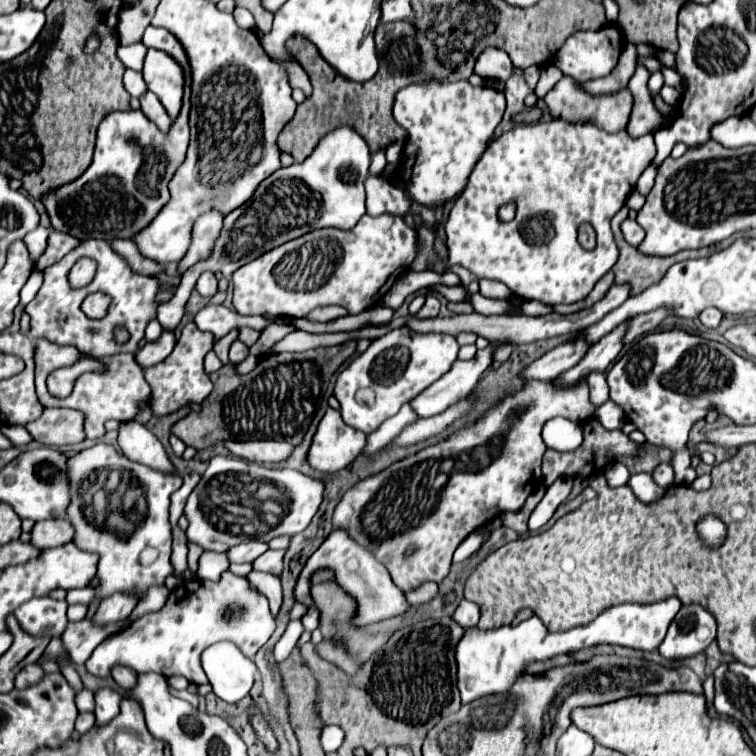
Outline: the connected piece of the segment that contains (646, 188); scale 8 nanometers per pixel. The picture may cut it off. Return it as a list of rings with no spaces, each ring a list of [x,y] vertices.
[[[650,163],[650,165],[644,169],[642,177],[638,179],[636,189],[638,189],[642,195],[648,195],[648,193],[650,193],[650,189],[654,187],[654,179],[656,179],[656,165],[654,165],[654,163]]]

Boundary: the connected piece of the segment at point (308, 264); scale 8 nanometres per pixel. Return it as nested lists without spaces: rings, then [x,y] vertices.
[[[364,215],[352,229],[316,229],[310,231],[286,245],[280,245],[252,263],[240,267],[234,273],[234,309],[240,315],[282,315],[282,317],[304,317],[308,311],[320,305],[340,305],[350,315],[358,315],[382,301],[382,297],[390,291],[390,287],[404,275],[412,261],[418,255],[418,239],[416,231],[410,229],[404,219],[380,215],[370,217]]]

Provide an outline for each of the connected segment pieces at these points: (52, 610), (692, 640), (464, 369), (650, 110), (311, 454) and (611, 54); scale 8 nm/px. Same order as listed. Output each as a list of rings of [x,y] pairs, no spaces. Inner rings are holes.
[[[36,597],[22,603],[14,611],[14,617],[18,619],[20,627],[30,635],[60,637],[68,625],[66,607],[66,601],[56,601],[52,597]]]
[[[698,603],[682,605],[658,651],[666,659],[684,659],[704,651],[716,639],[714,615]]]
[[[492,341],[486,349],[480,349],[474,359],[456,361],[450,373],[446,373],[442,379],[432,383],[410,401],[414,411],[420,417],[434,417],[468,395],[478,385],[482,373],[492,365],[492,357],[498,347],[502,347],[502,341]]]
[[[637,65],[632,79],[628,83],[628,89],[633,95],[632,117],[628,123],[628,133],[632,137],[654,133],[658,127],[662,127],[662,113],[656,109],[654,99],[650,97],[647,82],[650,73],[642,65]]]
[[[328,407],[308,449],[308,463],[320,473],[346,469],[366,447],[366,435],[348,427],[340,411]]]
[[[610,25],[606,29],[598,29],[598,31],[578,31],[572,33],[566,43],[558,49],[556,57],[554,57],[554,65],[568,77],[574,77],[576,81],[588,81],[588,79],[598,79],[608,75],[616,63],[618,57],[624,49],[624,35],[620,31],[618,25]]]

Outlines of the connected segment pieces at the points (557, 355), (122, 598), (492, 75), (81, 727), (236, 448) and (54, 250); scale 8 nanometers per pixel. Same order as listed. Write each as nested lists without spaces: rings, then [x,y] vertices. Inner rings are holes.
[[[568,341],[564,345],[558,345],[546,355],[542,355],[540,359],[536,359],[532,365],[528,365],[522,371],[522,381],[528,381],[528,379],[550,381],[560,373],[578,365],[578,361],[586,355],[586,349],[590,349],[586,341]]]
[[[116,593],[116,595],[104,599],[98,605],[92,621],[96,625],[110,625],[114,621],[122,621],[122,619],[126,619],[132,613],[132,609],[136,607],[136,603],[138,601],[134,597],[130,597],[126,593]]]
[[[488,47],[480,53],[474,71],[486,79],[508,79],[514,71],[514,65],[510,57],[506,55],[506,51]]]
[[[80,713],[76,719],[76,731],[86,733],[94,725],[94,713]]]
[[[224,441],[224,447],[236,457],[256,463],[284,461],[294,449],[286,441]]]
[[[52,231],[48,237],[48,247],[44,251],[44,255],[38,259],[38,269],[44,271],[46,267],[54,265],[56,261],[60,261],[68,251],[72,251],[78,245],[78,239],[67,233],[58,233]]]

